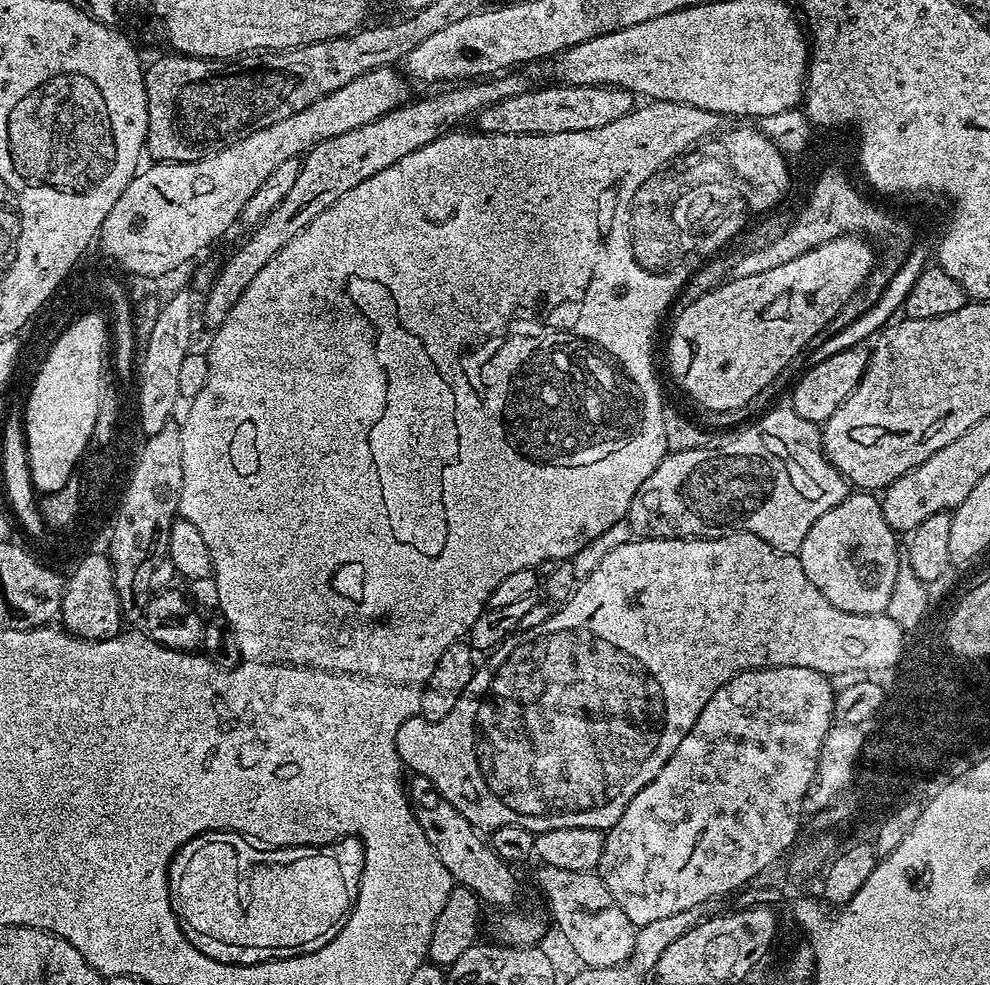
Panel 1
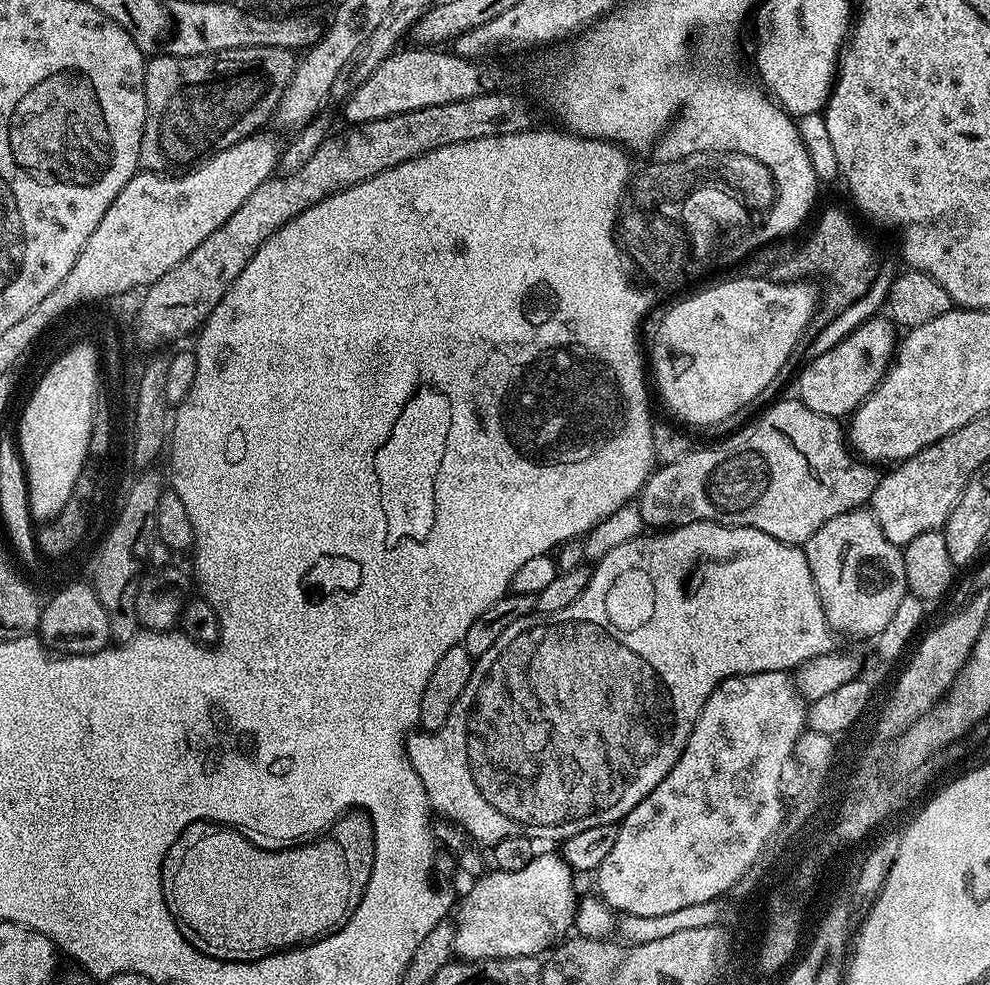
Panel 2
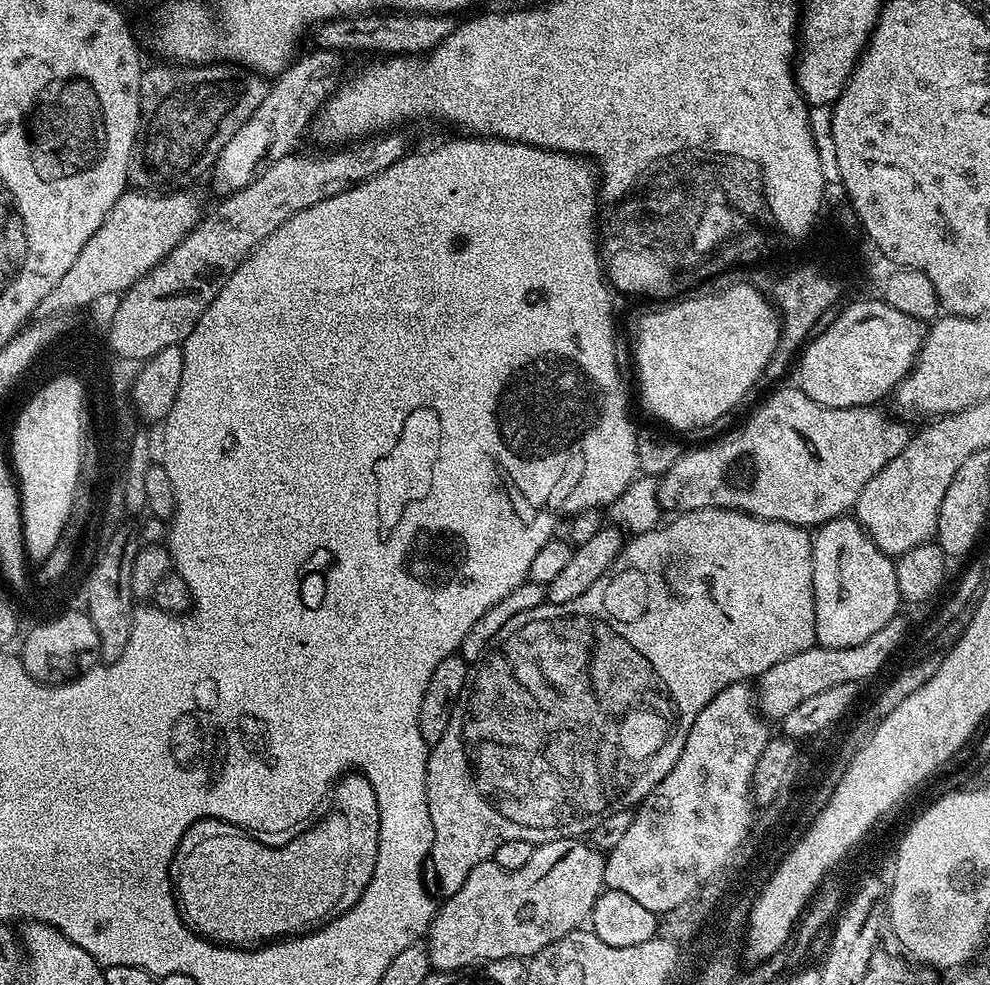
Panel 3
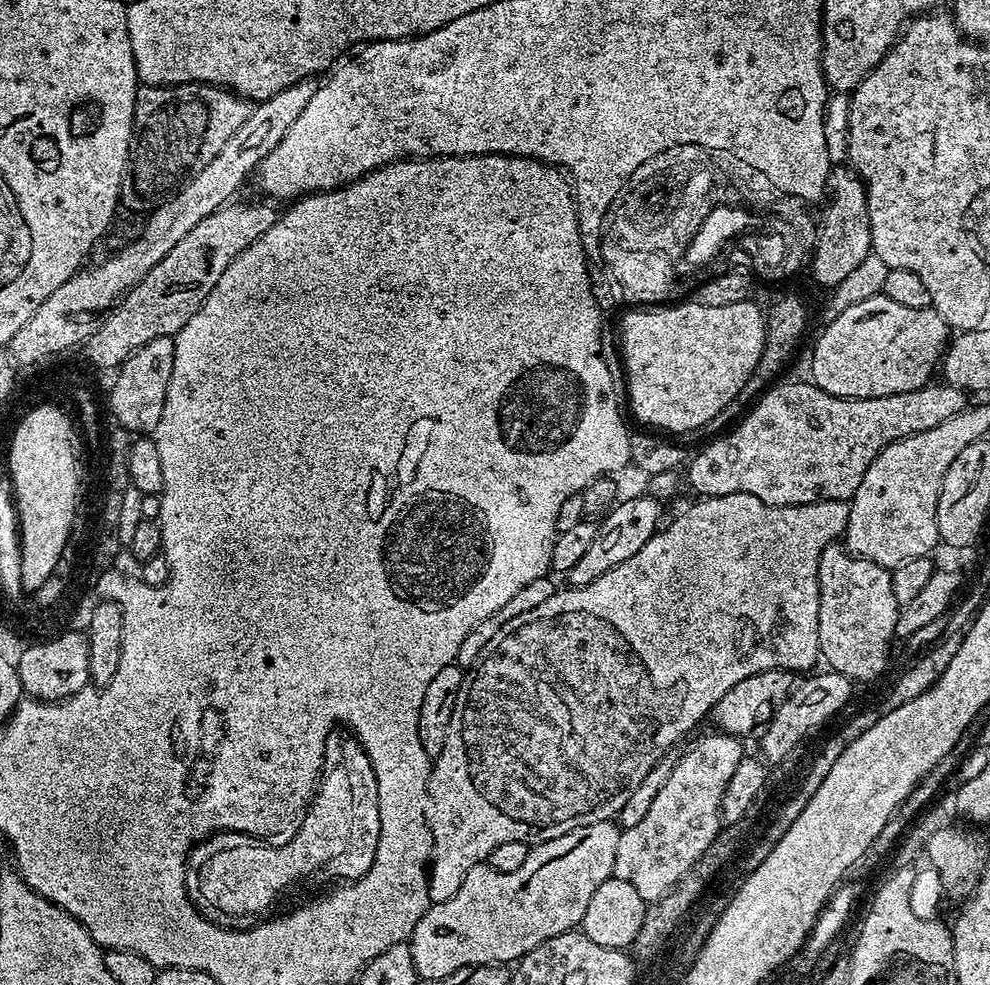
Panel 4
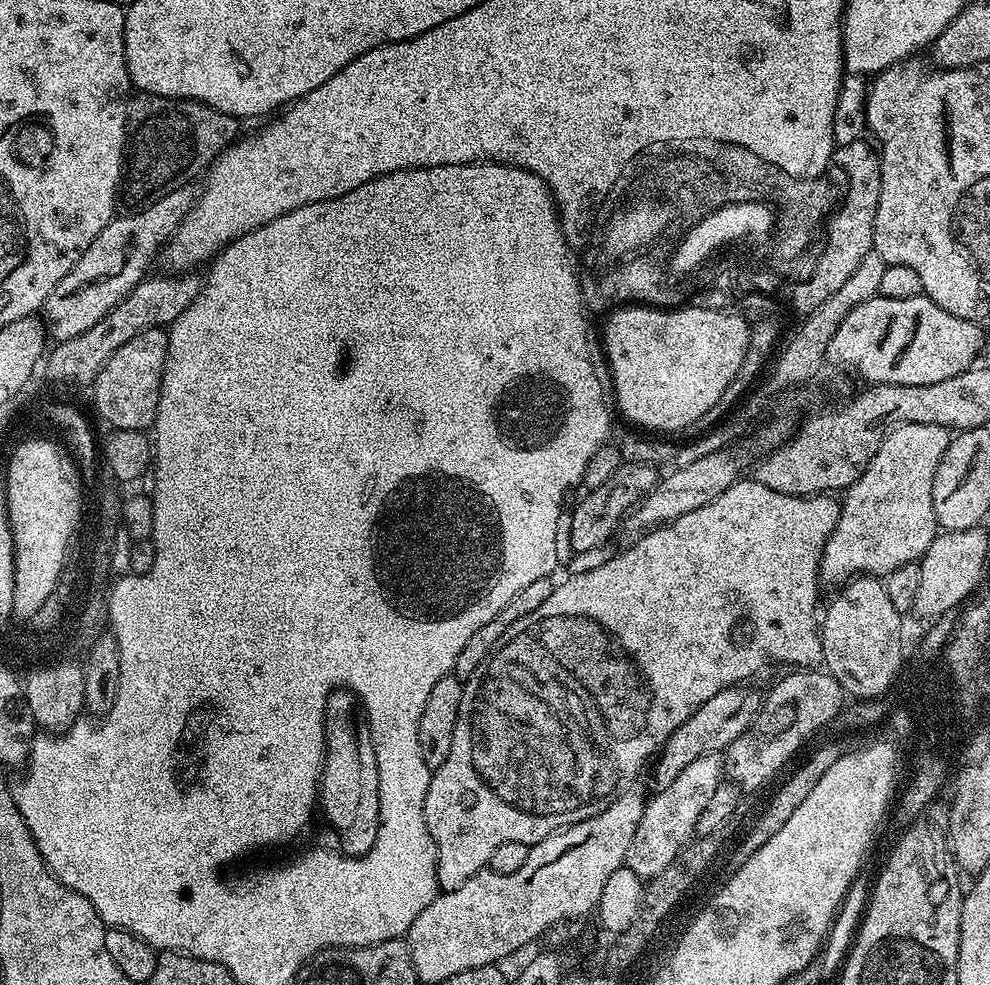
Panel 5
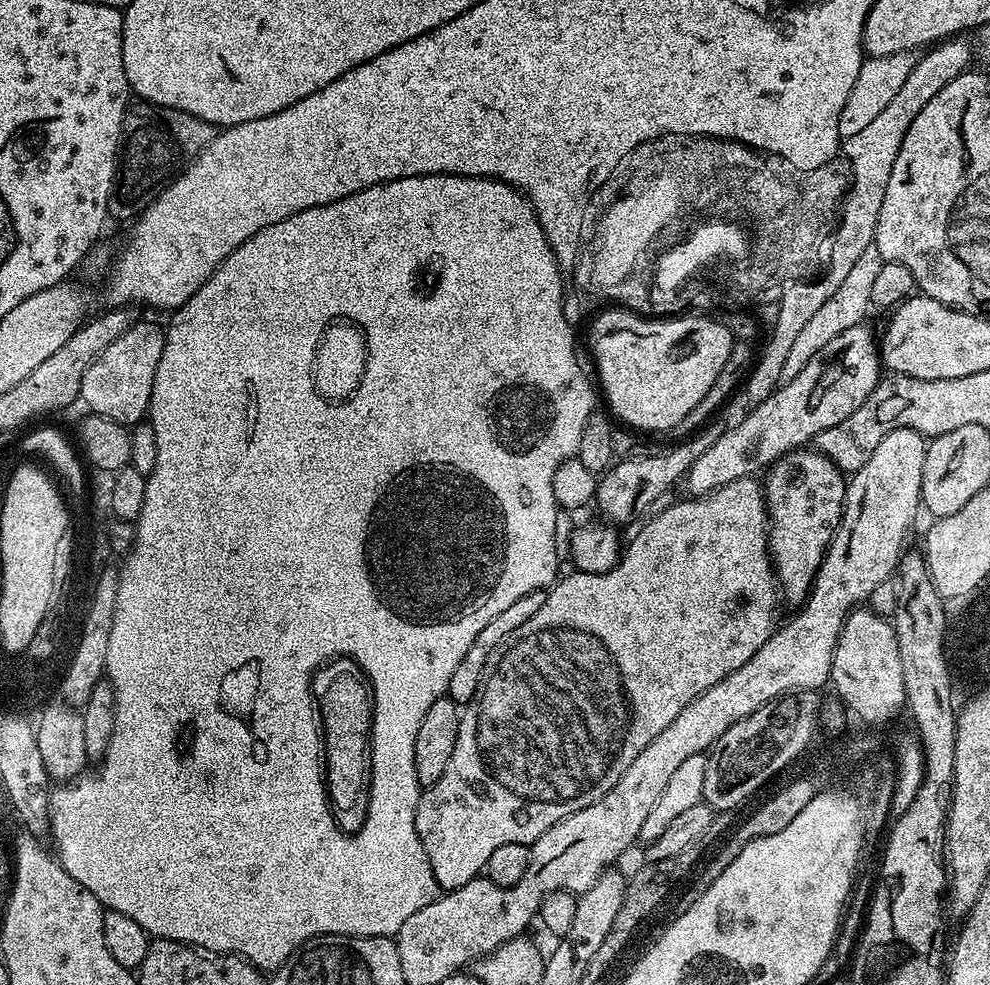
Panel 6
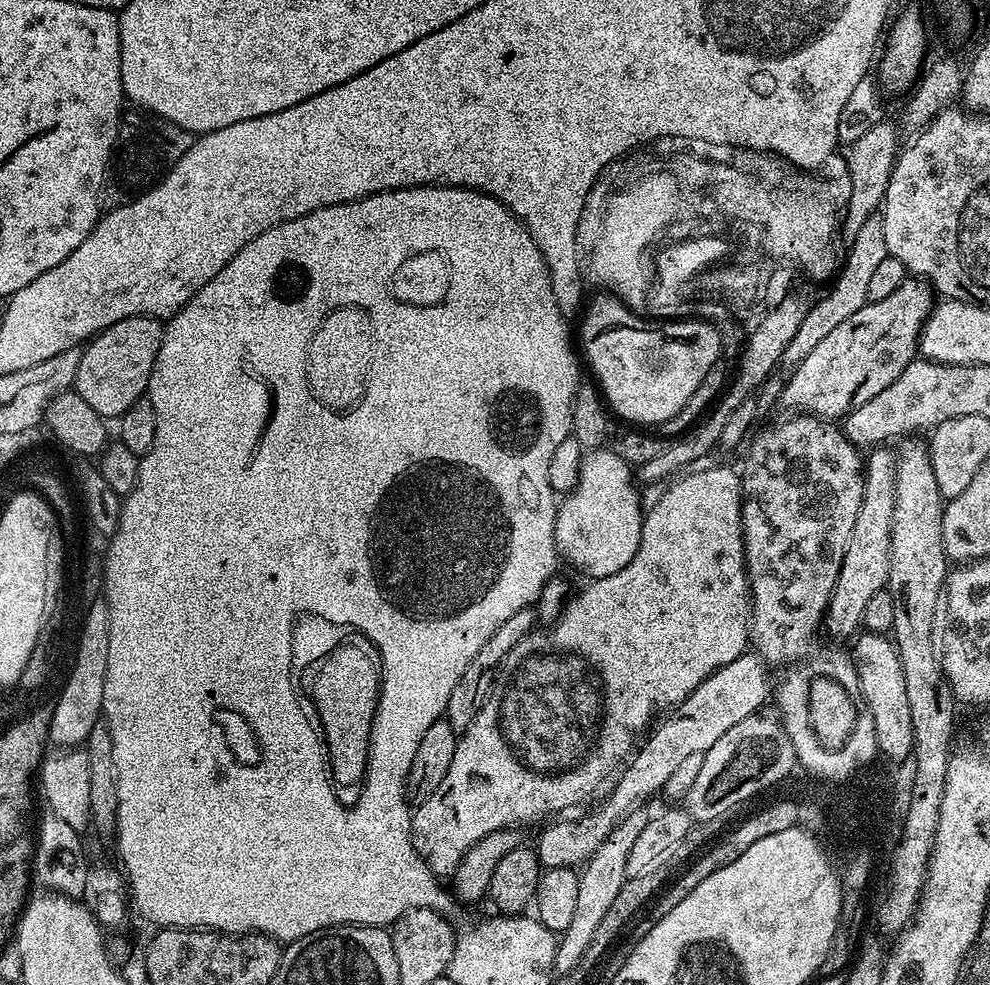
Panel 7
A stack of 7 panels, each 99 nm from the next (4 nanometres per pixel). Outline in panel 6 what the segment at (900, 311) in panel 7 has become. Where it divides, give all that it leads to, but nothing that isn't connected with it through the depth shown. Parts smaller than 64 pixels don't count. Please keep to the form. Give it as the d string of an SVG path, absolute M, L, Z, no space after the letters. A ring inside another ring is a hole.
M863 322L843 330L803 366L793 381L781 383L766 402L750 407L742 422L727 429L690 466L682 480L683 486L688 487L687 495L706 496L738 478L755 477L781 456L815 441L822 430L830 430L830 426L838 426L838 422L850 418L882 379L878 336L867 326Z

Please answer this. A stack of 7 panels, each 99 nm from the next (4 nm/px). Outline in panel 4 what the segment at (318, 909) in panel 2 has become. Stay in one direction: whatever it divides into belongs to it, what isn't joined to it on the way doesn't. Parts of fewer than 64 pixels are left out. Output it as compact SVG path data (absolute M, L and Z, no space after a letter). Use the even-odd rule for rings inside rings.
M346 720L334 722L324 760L326 760L326 766L324 768L318 766L318 784L312 784L312 790L316 790L314 792L316 798L306 801L305 809L302 810L300 825L297 825L296 831L291 831L285 839L267 840L263 836L245 831L218 830L206 838L202 838L194 846L190 846L188 852L184 852L181 879L184 896L189 901L189 905L193 907L194 913L203 916L206 923L220 928L221 932L255 932L256 929L263 927L263 924L272 921L274 917L284 917L292 909L296 909L299 904L304 903L305 900L313 901L334 888L351 889L359 887L359 881L366 878L366 874L371 873L372 868L375 867L374 861L378 858L381 840L383 839L383 796L381 795L380 773L376 769L376 761L372 760L368 745L365 744L363 736L356 731L355 725Z

